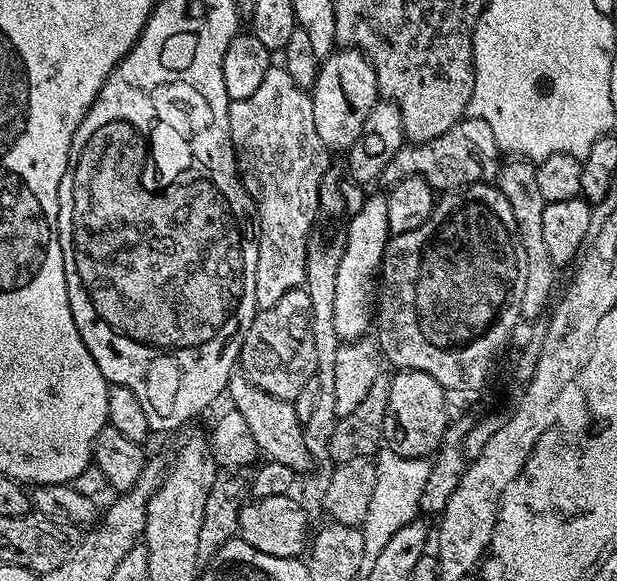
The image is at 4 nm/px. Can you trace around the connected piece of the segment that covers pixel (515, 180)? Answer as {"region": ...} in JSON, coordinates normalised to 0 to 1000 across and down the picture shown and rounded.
{"region":[[[820,270],[820,275],[815,272],[807,284],[804,320],[810,332],[817,332],[817,339],[823,339],[823,353],[830,353],[830,373],[836,373],[843,422],[849,422],[853,468],[849,470],[849,506],[843,518],[843,539],[848,551],[869,549],[877,542],[878,534],[882,534],[880,539],[887,534],[893,520],[891,504],[898,497],[901,461],[888,442],[888,422],[882,417],[885,348],[882,339],[875,339],[867,282],[861,275],[844,270]]]}

